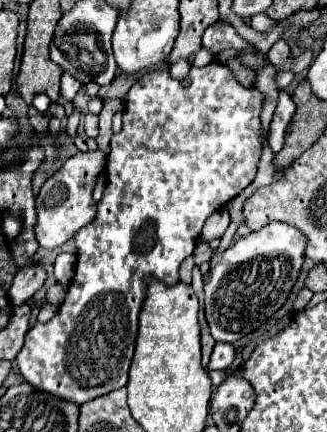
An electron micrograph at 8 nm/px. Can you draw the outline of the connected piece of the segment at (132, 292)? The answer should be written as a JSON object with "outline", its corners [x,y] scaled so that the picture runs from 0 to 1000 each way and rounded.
{"outline":[[[645,144],[621,157],[584,157],[578,162],[578,194],[560,194],[554,185],[535,185],[517,176],[517,157],[492,153],[480,162],[456,162],[450,171],[437,171],[388,213],[382,222],[382,259],[376,259],[376,296],[364,310],[352,310],[339,319],[339,356],[327,366],[327,384],[321,384],[321,412],[327,412],[327,431],[315,444],[315,458],[297,472],[297,505],[291,514],[278,514],[278,523],[260,523],[254,532],[242,532],[242,542],[229,542],[229,565],[235,565],[235,616],[229,616],[229,639],[211,657],[205,671],[205,690],[193,694],[193,704],[180,708],[180,722],[144,745],[125,750],[113,745],[76,778],[76,796],[64,806],[64,815],[52,819],[52,847],[64,870],[76,875],[76,884],[89,884],[101,898],[144,907],[156,917],[174,917],[187,926],[223,931],[229,940],[248,940],[284,921],[303,921],[315,912],[333,912],[346,903],[382,898],[388,894],[388,866],[394,866],[394,847],[407,833],[407,815],[413,815],[413,787],[419,787],[419,745],[425,745],[425,722],[431,708],[443,699],[450,685],[450,662],[456,648],[474,644],[511,662],[535,662],[547,653],[547,616],[566,597],[578,597],[596,579],[596,560],[615,542],[621,514],[670,481],[682,481],[706,458],[719,458],[737,440],[749,440],[786,398],[786,375],[798,361],[798,324],[792,324],[792,259],[798,259],[798,241],[804,241],[804,222],[786,208],[761,208],[743,204],[713,167],[700,162],[700,153],[688,148],[664,148]]]}

